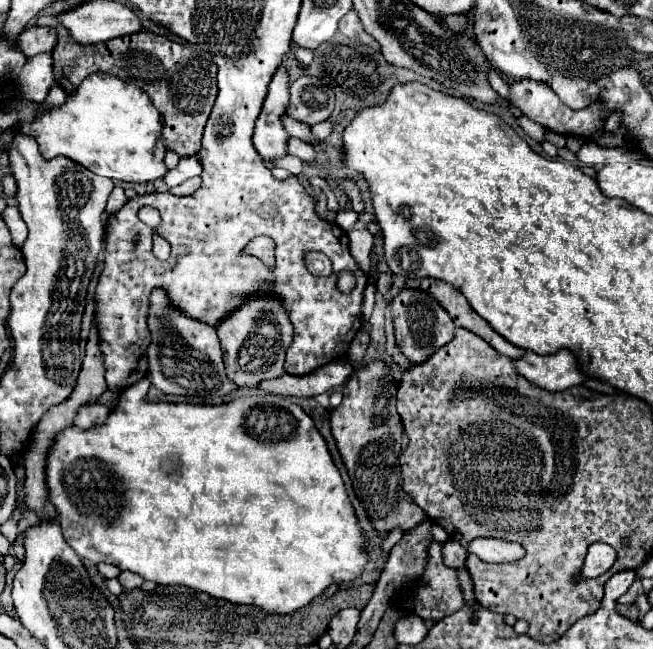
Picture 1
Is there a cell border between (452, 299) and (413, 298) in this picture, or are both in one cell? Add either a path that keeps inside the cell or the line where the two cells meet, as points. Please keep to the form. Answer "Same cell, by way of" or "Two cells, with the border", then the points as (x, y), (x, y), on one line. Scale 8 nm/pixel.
Two cells, with the border (406, 287), (419, 288), (420, 290), (429, 292), (446, 309), (446, 312), (450, 314), (452, 320), (454, 321), (454, 324), (457, 327)

